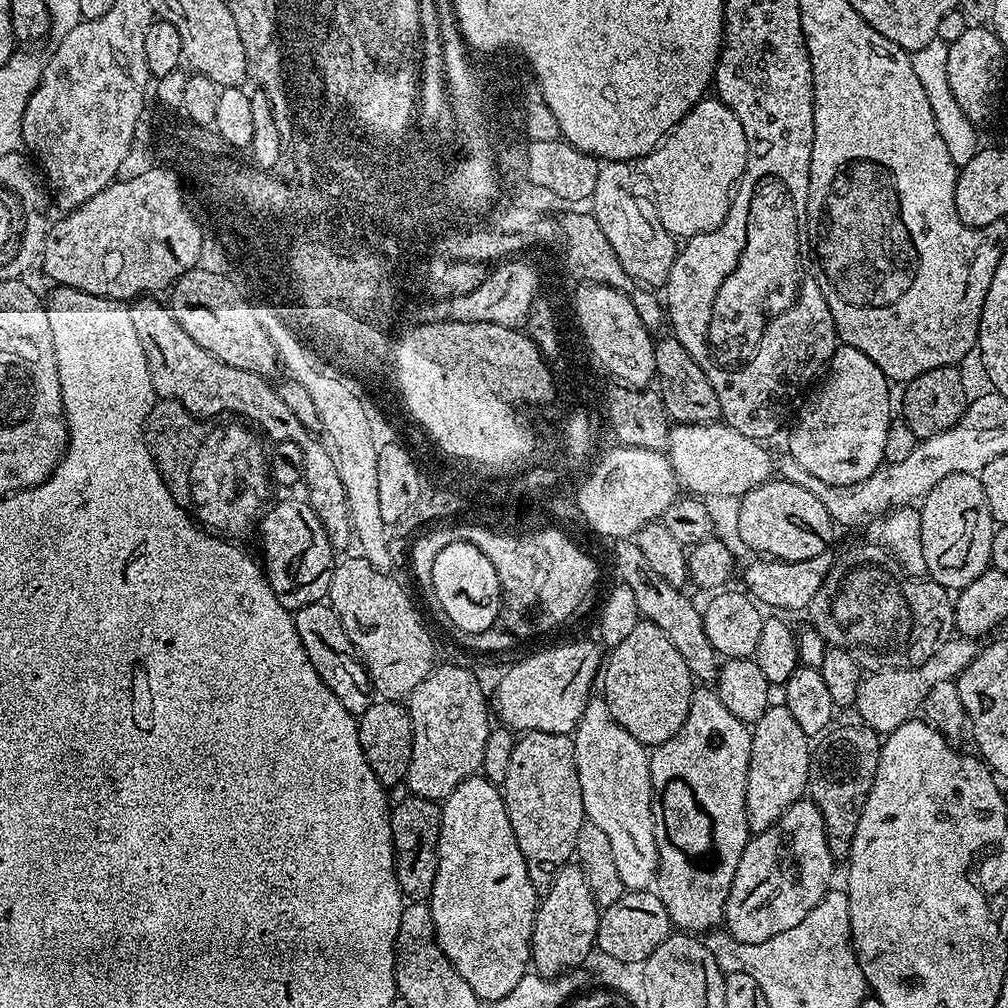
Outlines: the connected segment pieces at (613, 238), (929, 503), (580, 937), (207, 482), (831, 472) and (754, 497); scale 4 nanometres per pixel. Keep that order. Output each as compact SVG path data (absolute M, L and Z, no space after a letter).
M624 162L601 163L598 186L594 186L590 201L590 211L598 226L602 226L602 234L606 234L610 246L614 246L614 254L618 254L618 262L622 262L622 270L626 270L626 274L637 285L656 290L659 284L660 287L667 285L678 244L670 233L654 222L651 215L648 217L640 209L635 194L628 189L628 168L629 165Z
M954 473L929 490L919 505L922 518L922 555L926 558L927 575L945 590L959 590L970 586L974 578L988 571L992 562L992 533L994 521L986 502L986 490L982 490L979 475Z
M569 862L562 870L558 870L558 878L554 878L554 886L550 886L550 894L546 894L539 901L532 927L532 958L531 967L540 976L563 976L581 967L580 963L587 961L596 948L598 922L602 909L596 903L590 882L579 863Z
M232 423L236 424L224 424L205 435L198 450L200 458L196 462L195 475L192 476L196 508L200 508L201 522L209 532L220 538L240 538L236 536L246 535L251 528L253 531L254 525L261 519L264 499L268 496L268 484L270 485L270 460L266 450L264 454L265 441L247 423Z
M845 343L837 347L829 360L823 380L816 397L799 405L800 413L798 408L786 452L822 482L832 487L850 487L870 478L884 464L886 430L890 430L894 419L890 381L862 350Z
M781 478L767 480L739 497L738 504L740 513L736 516L736 528L740 531L740 540L761 557L802 562L833 547L837 523L814 494L794 482Z

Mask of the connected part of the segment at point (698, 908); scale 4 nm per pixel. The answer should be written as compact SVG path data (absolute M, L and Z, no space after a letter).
M700 686L693 691L682 730L666 743L655 745L650 756L652 791L658 801L659 897L667 906L673 925L688 934L707 934L721 927L738 862L750 839L746 784L752 734L749 725L743 724L726 708L719 691L712 689L711 692L708 688L711 687Z

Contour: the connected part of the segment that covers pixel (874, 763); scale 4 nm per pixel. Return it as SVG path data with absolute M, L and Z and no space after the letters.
M855 723L844 724L841 728L833 727L823 737L824 745L813 755L812 769L808 775L810 799L822 814L828 845L836 858L847 857L852 848L854 834L858 830L858 818L862 818L868 791L874 786L882 743L881 733L869 724Z

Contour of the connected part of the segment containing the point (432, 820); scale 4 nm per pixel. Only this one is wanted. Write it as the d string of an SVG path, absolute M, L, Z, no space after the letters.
M408 794L405 797L400 805L392 808L392 845L396 851L396 877L400 891L409 901L424 902L431 897L438 870L441 805L421 796Z

